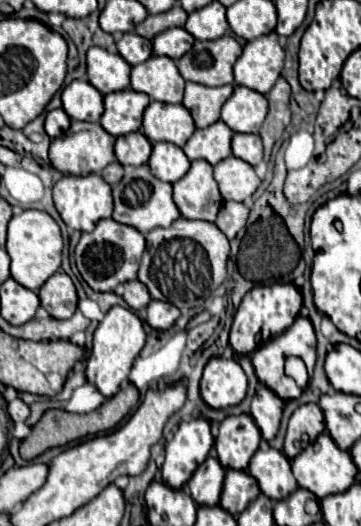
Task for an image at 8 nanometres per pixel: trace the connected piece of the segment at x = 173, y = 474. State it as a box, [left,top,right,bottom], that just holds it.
[161,418,213,488]

